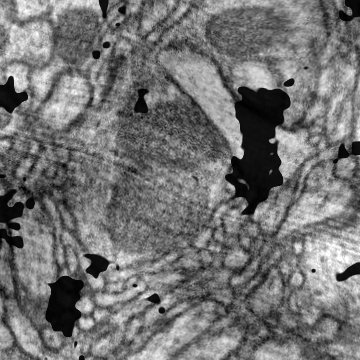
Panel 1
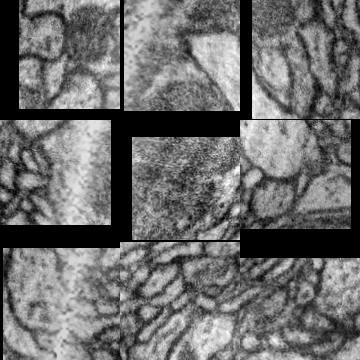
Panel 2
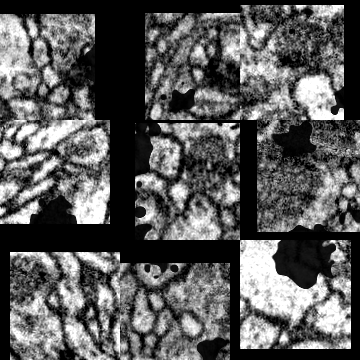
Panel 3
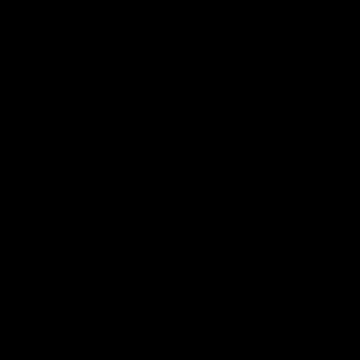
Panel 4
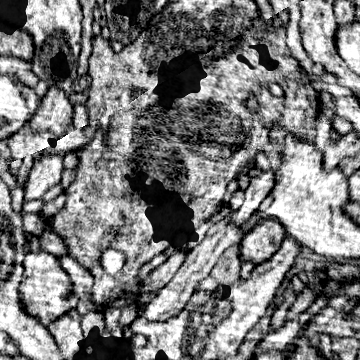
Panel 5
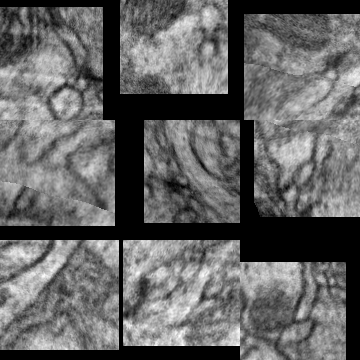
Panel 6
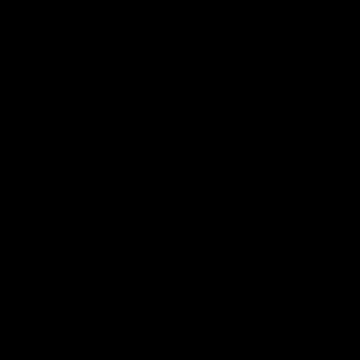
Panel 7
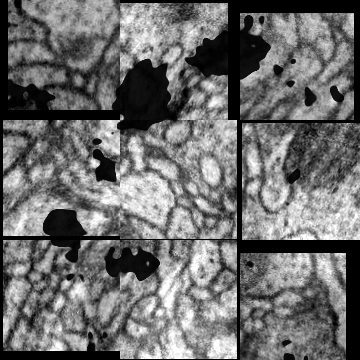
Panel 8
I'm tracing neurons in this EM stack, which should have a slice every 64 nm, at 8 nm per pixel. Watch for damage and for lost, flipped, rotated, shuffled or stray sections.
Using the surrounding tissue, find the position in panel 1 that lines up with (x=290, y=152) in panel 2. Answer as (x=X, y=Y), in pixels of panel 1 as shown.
(x=287, y=171)

